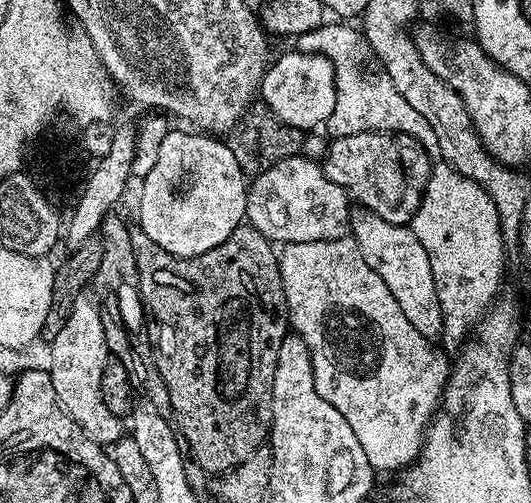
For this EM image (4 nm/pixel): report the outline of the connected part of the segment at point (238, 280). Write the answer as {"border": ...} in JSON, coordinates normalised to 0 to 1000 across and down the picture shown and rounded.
{"border":[[[454,447],[439,455],[439,463],[416,487],[394,495],[394,503],[379,503],[371,511],[343,515],[296,487],[296,479],[277,469],[271,459],[260,455],[247,459],[250,479],[250,511],[254,513],[254,533],[262,545],[262,590],[269,598],[269,608],[279,620],[292,624],[292,634],[318,662],[322,692],[315,706],[330,720],[330,730],[337,740],[315,753],[313,791],[322,791],[322,809],[330,815],[328,839],[333,843],[343,875],[369,917],[386,936],[414,944],[426,936],[435,936],[456,917],[465,915],[488,889],[497,887],[505,875],[510,853],[510,831],[514,829],[514,742],[522,734],[522,702],[529,694],[529,678],[544,662],[544,636],[540,632],[540,600],[533,581],[533,561],[525,541],[525,509],[510,477],[501,475],[484,453],[471,447]]]}

